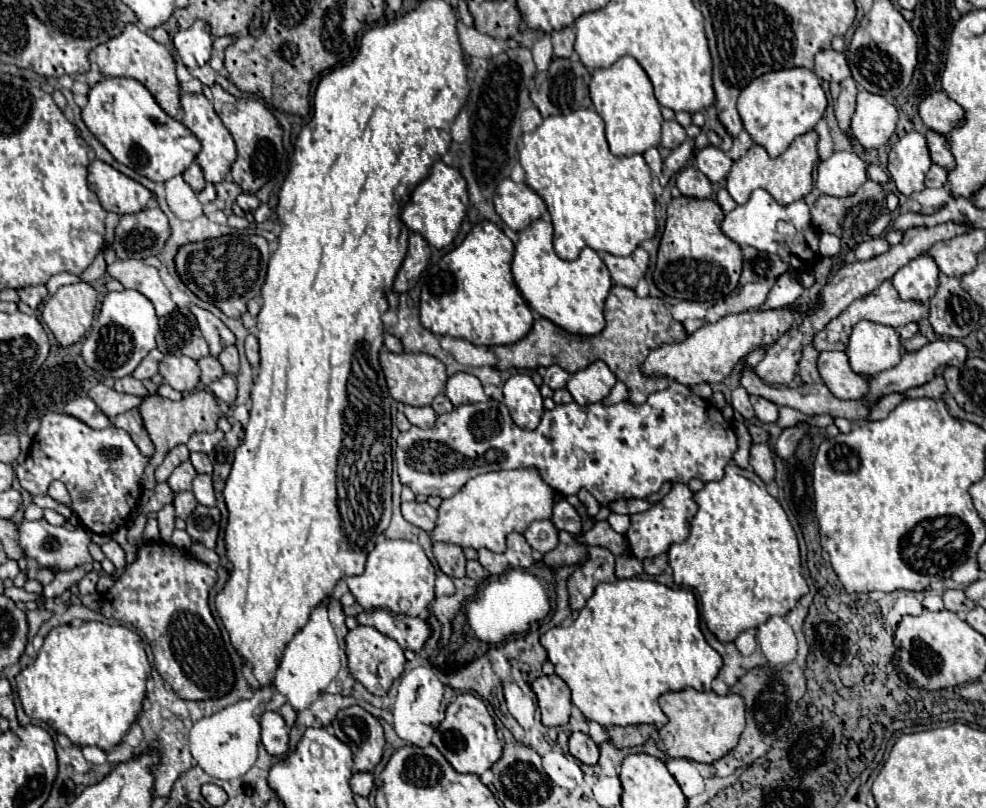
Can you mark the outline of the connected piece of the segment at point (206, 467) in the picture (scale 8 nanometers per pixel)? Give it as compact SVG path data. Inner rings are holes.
M191 453L191 463L199 474L211 475L213 473L213 464L205 453Z

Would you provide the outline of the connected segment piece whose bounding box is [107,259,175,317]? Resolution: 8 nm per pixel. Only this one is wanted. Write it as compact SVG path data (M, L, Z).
M117 259L115 263L107 265L107 275L117 279L125 289L135 289L141 295L145 295L155 305L157 317L163 317L175 309L169 289L161 281L159 271L155 267L149 267L137 259L127 259L127 261Z

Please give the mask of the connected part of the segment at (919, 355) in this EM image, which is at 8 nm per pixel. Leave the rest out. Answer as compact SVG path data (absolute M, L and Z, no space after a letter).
M937 339L933 343L927 343L925 347L921 347L917 353L903 353L903 359L899 365L887 369L887 371L881 371L877 373L875 377L871 377L869 381L869 393L865 395L869 399L869 395L889 395L893 391L907 391L907 389L913 389L913 387L921 387L925 385L927 381L931 381L935 375L941 375L945 371L945 367L961 367L961 363L965 363L967 359L967 347L957 341L957 339Z

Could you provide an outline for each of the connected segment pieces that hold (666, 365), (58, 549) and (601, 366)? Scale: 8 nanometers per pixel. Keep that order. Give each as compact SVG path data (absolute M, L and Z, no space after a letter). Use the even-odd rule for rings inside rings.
M771 309L771 311L745 311L745 313L739 313L739 315L727 315L725 319L719 319L717 323L707 323L703 327L699 327L693 335L689 335L685 341L681 343L673 343L673 345L661 345L657 349L653 349L649 353L649 357L645 359L645 363L641 365L641 373L645 377L667 377L667 379L673 379L681 385L697 385L697 383L719 383L723 381L731 369L747 355L751 353L753 349L759 349L759 347L769 347L773 345L789 327L797 327L803 319L805 313L809 313L809 309L805 311L789 311L789 309Z
M39 519L39 521L21 521L17 531L19 531L19 545L23 553L47 569L55 567L59 571L71 571L79 565L93 563L93 557L89 555L89 549L87 549L91 533L85 531L83 527L69 531L65 527L53 527L45 519Z
M603 361L591 363L587 369L571 375L567 389L579 405L593 405L603 401L615 385L615 375Z

